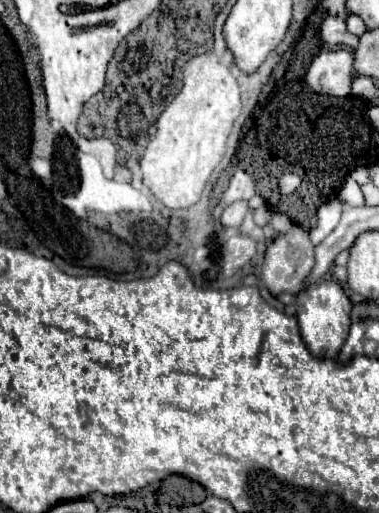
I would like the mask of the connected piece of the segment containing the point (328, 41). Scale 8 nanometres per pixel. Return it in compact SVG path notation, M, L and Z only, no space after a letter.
M327 16L327 18L323 20L323 24L321 24L321 44L323 44L325 48L333 48L335 44L345 44L345 46L349 46L351 50L357 50L359 38L355 38L353 34L347 32L345 20Z

